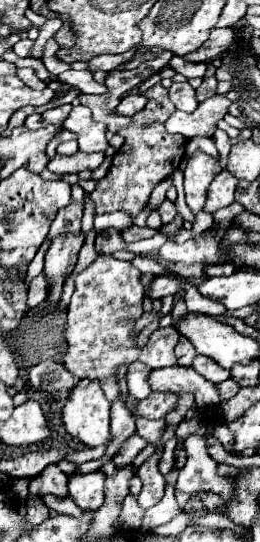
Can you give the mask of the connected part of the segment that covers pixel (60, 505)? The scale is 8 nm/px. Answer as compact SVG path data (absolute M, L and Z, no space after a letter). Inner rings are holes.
M43 495L41 497L45 503L47 503L47 507L49 509L55 509L57 513L63 513L63 515L71 515L71 517L79 517L79 513L83 511L83 509L79 509L77 505L75 505L75 501L71 499L71 497L55 497L55 495Z

